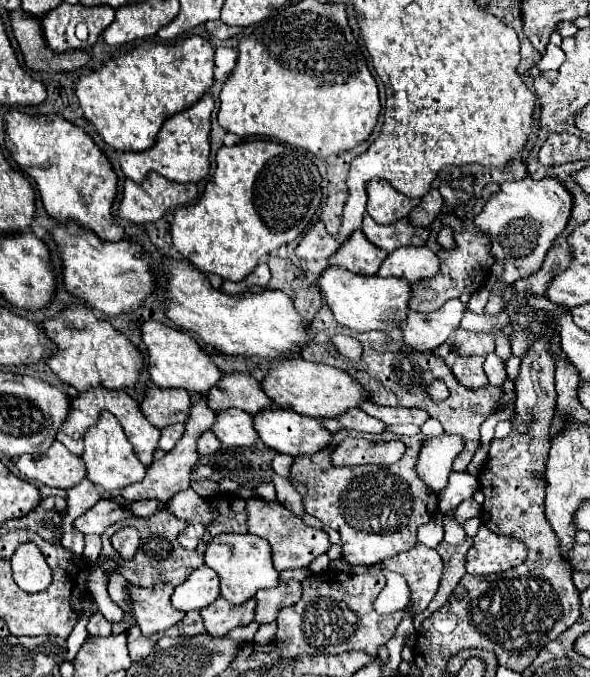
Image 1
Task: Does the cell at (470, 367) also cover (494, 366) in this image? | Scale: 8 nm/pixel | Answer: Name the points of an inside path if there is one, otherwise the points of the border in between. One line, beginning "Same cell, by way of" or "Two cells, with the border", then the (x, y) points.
Two cells, with the border (485, 357), (485, 363), (483, 364), (483, 368), (485, 374), (487, 375), (489, 385)

